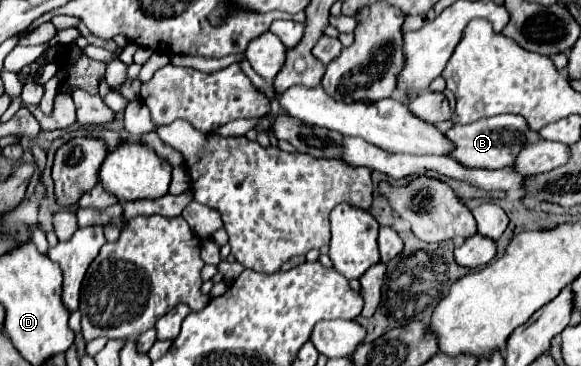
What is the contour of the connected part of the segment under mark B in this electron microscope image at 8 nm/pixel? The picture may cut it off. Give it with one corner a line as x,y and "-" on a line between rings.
496,115
488,119
480,119
470,125
456,123
448,133
448,139
456,145
456,149
450,153
456,161
468,167
484,167
484,169
502,169
512,165
516,161
516,155
528,145
542,141
542,135
528,127
526,119
520,115

